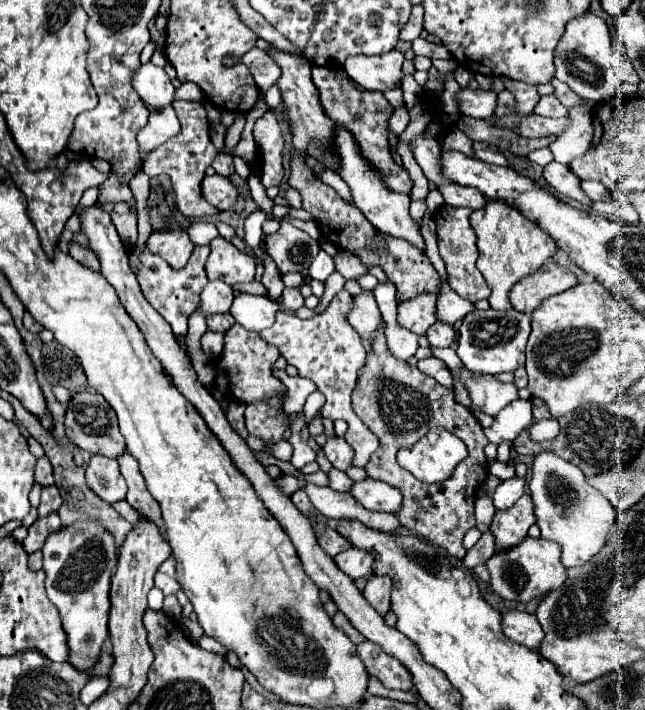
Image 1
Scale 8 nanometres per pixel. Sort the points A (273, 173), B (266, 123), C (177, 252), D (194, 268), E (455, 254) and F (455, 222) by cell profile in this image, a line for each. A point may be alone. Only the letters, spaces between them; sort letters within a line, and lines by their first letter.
A B
C
D
E F

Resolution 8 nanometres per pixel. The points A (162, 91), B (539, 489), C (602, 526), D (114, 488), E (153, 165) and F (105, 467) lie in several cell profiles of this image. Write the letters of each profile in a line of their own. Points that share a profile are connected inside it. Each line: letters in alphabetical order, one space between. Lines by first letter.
A
B C
D F
E

